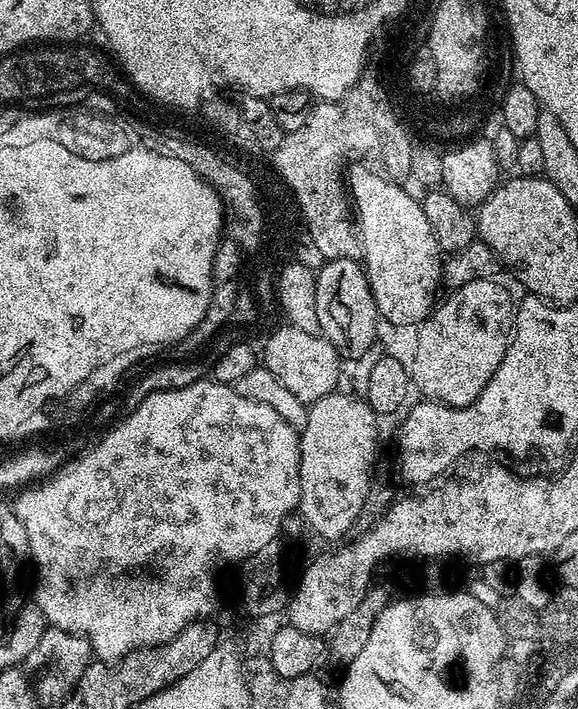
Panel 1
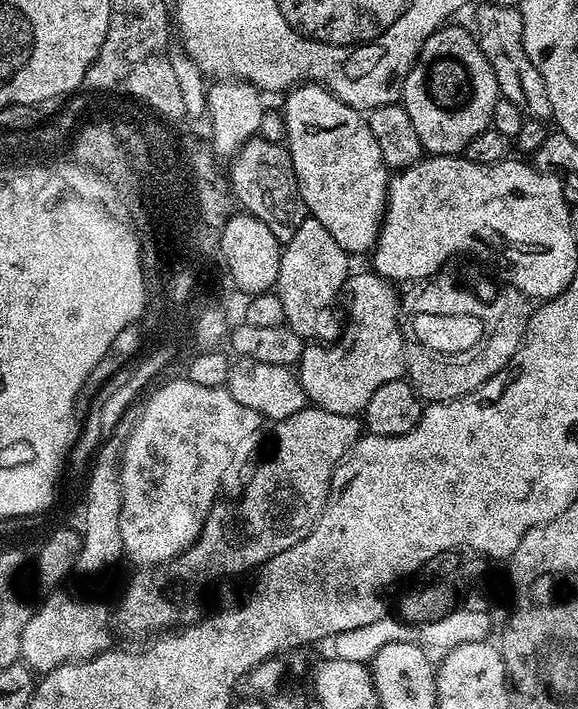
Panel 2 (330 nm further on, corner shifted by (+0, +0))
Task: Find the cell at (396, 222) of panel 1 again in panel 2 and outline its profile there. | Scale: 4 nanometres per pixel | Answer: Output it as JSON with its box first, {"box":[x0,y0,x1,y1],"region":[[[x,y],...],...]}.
{"box":[282,82,390,253],"region":[[[311,82],[291,89],[284,98],[282,113],[287,132],[286,147],[294,162],[294,174],[298,178],[304,205],[314,219],[330,230],[334,242],[338,242],[345,252],[367,253],[375,245],[380,225],[384,223],[390,169],[382,158],[382,150],[378,150],[378,142],[370,130],[365,113],[359,108],[346,106],[346,102],[339,100],[327,88]]]}

